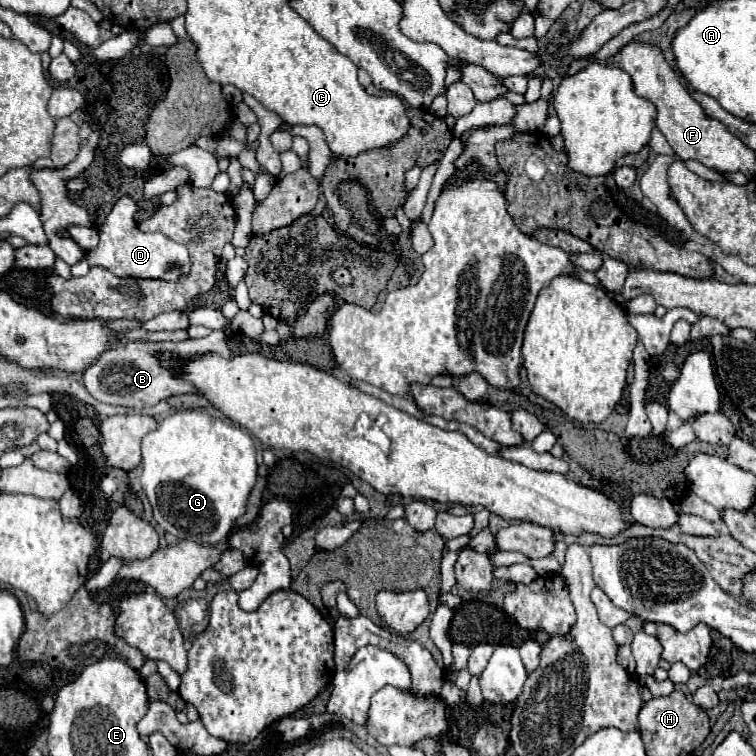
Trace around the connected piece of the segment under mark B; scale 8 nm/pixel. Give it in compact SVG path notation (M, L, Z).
M213 331L211 335L207 335L205 339L187 339L187 341L179 341L179 343L149 343L149 341L129 341L123 347L105 351L85 373L83 373L83 381L87 391L101 403L109 403L109 405L123 405L123 407L131 407L131 409L143 409L143 407L151 407L157 401L163 401L171 395L179 395L179 393L195 393L195 387L191 387L191 383L183 383L183 379L179 379L177 375L173 375L173 371L167 371L161 367L159 359L155 359L157 351L171 351L177 353L183 361L187 361L191 355L197 353L219 353L223 357L231 357L231 351L227 347L227 343L223 343L223 331Z

